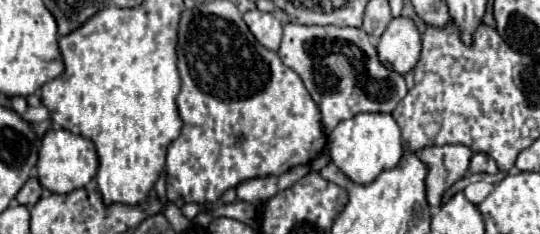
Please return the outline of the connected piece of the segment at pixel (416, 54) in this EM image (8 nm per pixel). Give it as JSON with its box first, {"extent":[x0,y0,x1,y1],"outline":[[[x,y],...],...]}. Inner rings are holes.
{"extent":[376,18,422,74],"outline":[[[392,18],[386,32],[376,46],[378,58],[382,64],[390,66],[398,74],[410,72],[420,58],[422,38],[410,18]]]}

